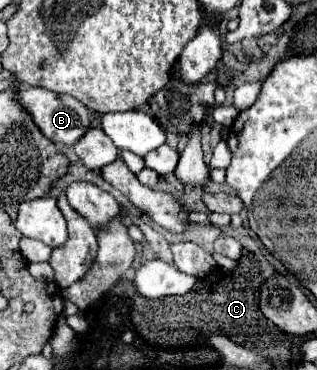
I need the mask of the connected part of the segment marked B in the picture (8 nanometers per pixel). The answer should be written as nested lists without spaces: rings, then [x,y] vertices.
[[[24,87],[16,93],[16,103],[32,117],[34,125],[52,141],[52,143],[64,143],[64,145],[74,145],[80,135],[90,127],[90,115],[80,101],[68,97],[68,95],[56,95],[48,89],[42,87]]]

